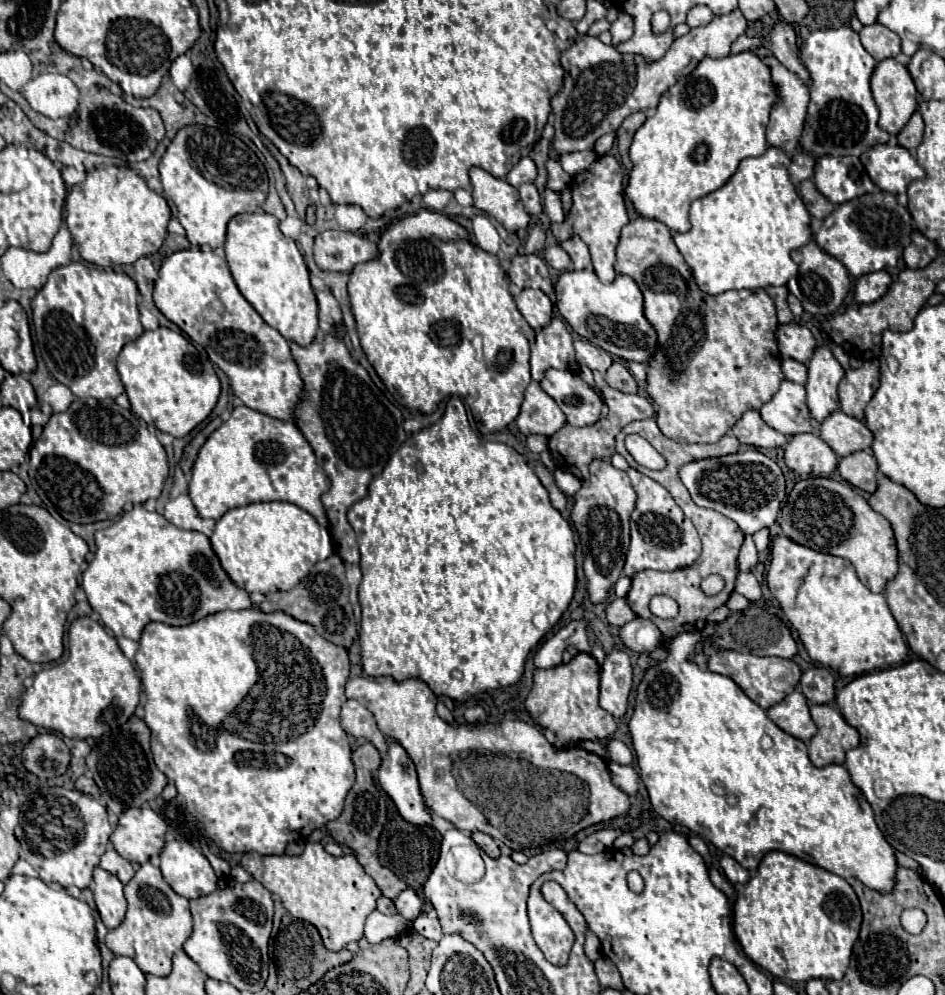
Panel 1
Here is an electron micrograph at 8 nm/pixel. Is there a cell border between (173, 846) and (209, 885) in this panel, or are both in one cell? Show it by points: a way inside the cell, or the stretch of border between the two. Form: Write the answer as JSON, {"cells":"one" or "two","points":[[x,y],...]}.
{"cells":"one","points":[[195,882]]}

